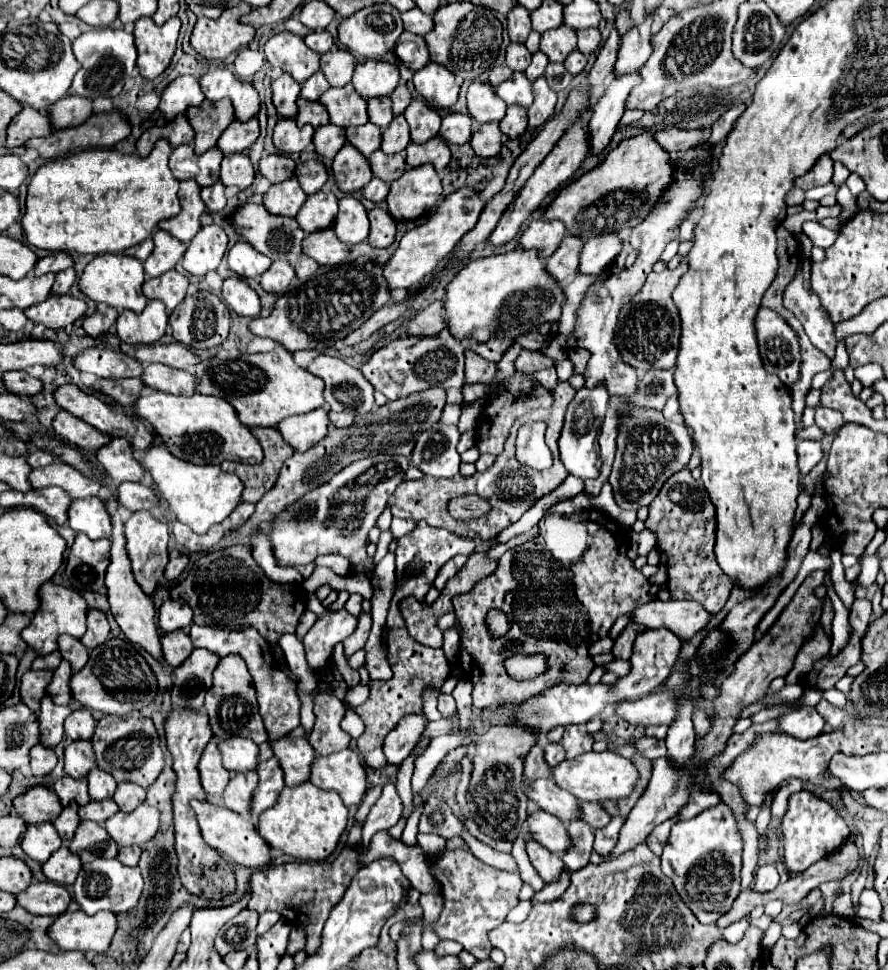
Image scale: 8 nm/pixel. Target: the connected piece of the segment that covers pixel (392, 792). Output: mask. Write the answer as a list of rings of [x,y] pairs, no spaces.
[[[387,781],[383,787],[383,795],[379,797],[379,801],[371,807],[365,825],[363,825],[363,845],[369,843],[369,839],[373,837],[373,833],[381,831],[381,829],[391,829],[403,811],[403,803],[397,795],[397,787],[393,781]]]

